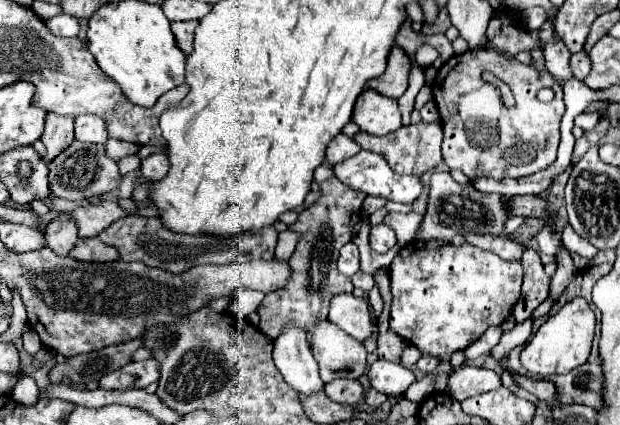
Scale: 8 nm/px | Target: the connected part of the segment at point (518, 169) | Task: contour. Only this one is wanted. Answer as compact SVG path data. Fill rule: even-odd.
M487 48L469 50L449 58L439 68L433 82L433 98L445 132L443 160L451 170L461 170L469 180L481 176L497 180L523 178L545 170L555 162L565 104L561 88L549 74L537 72L515 58L507 62L507 58ZM483 70L511 70L511 90L517 102L513 110L503 104L495 104L493 100L485 100L485 82L481 80ZM541 88L553 88L555 98L551 102L539 102L537 90Z

